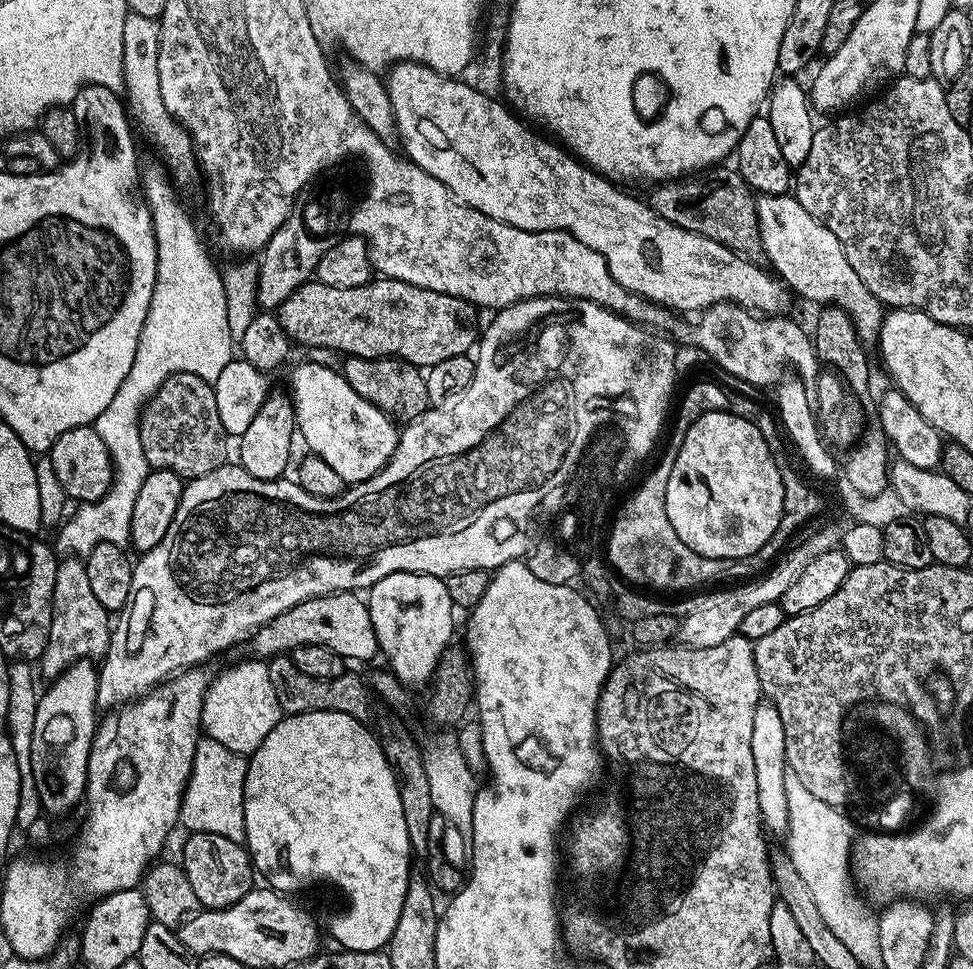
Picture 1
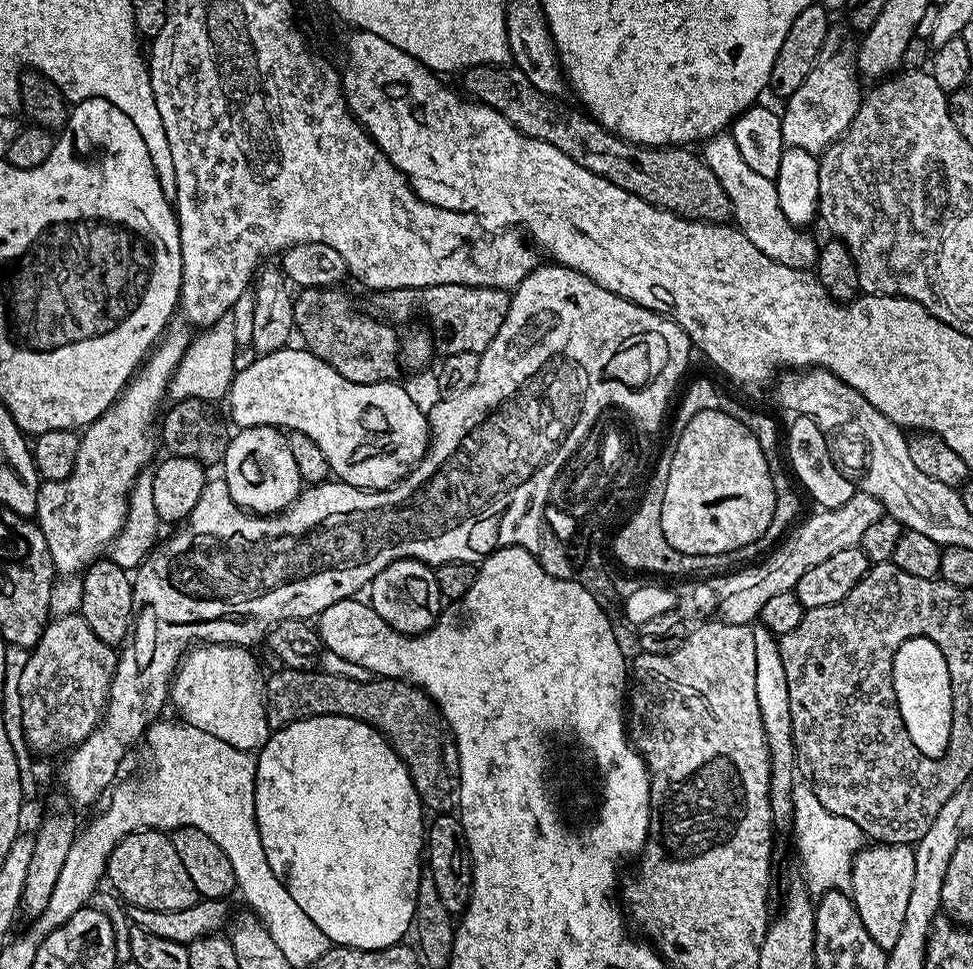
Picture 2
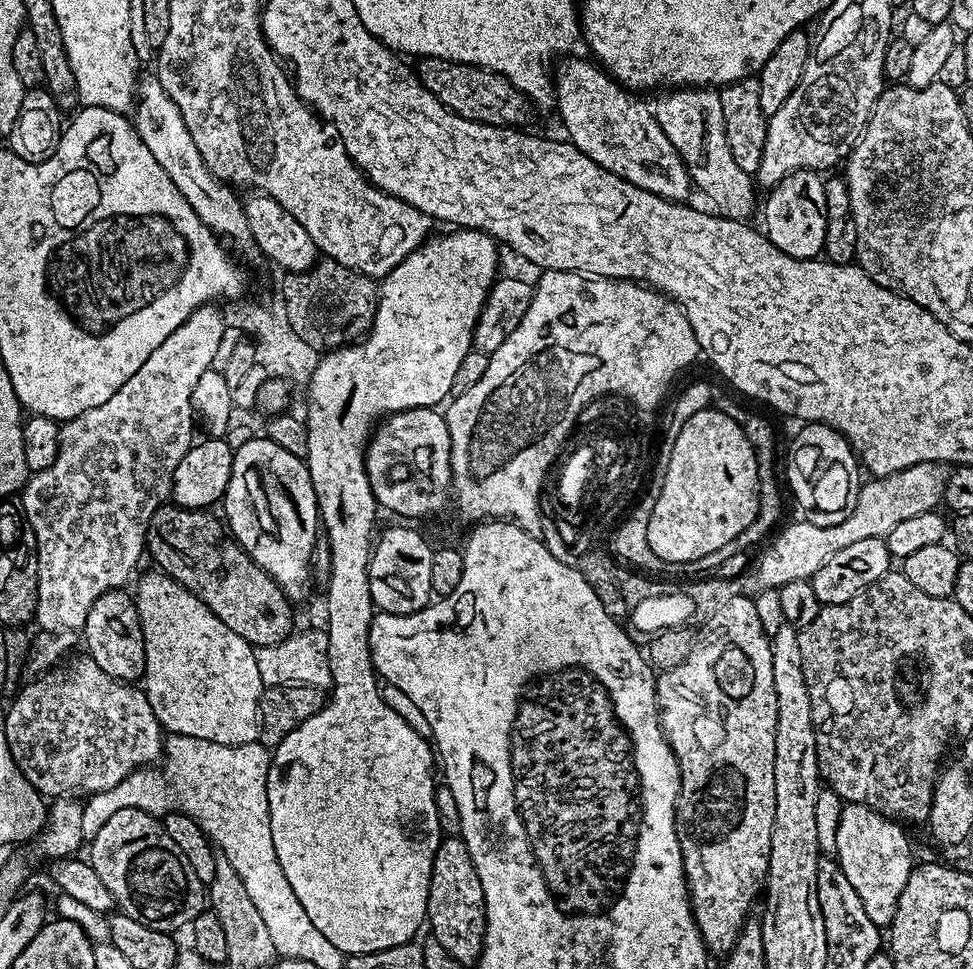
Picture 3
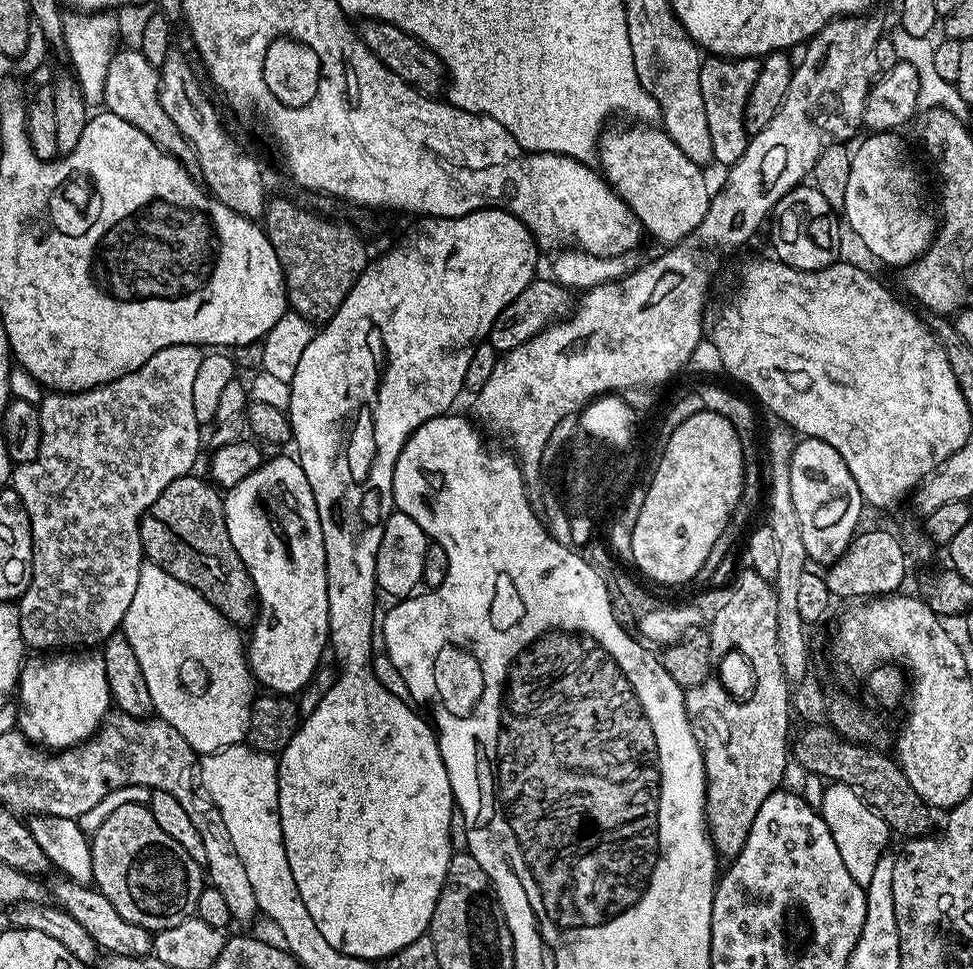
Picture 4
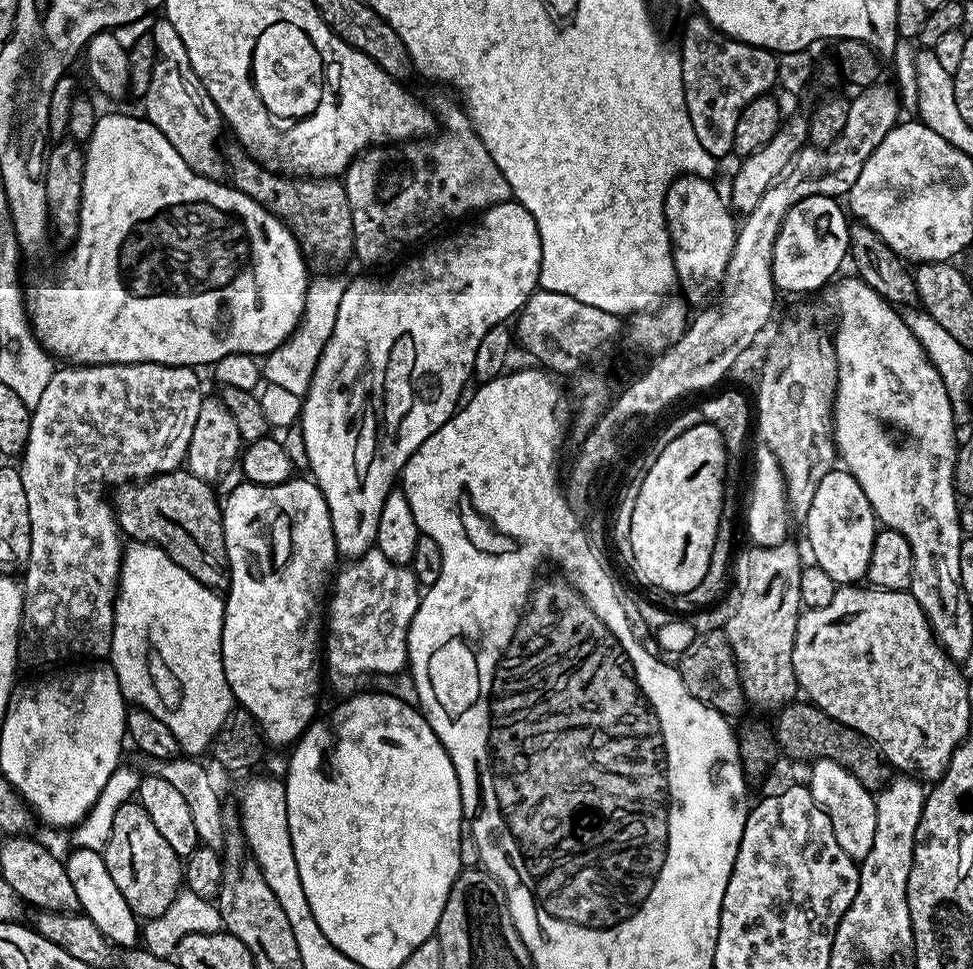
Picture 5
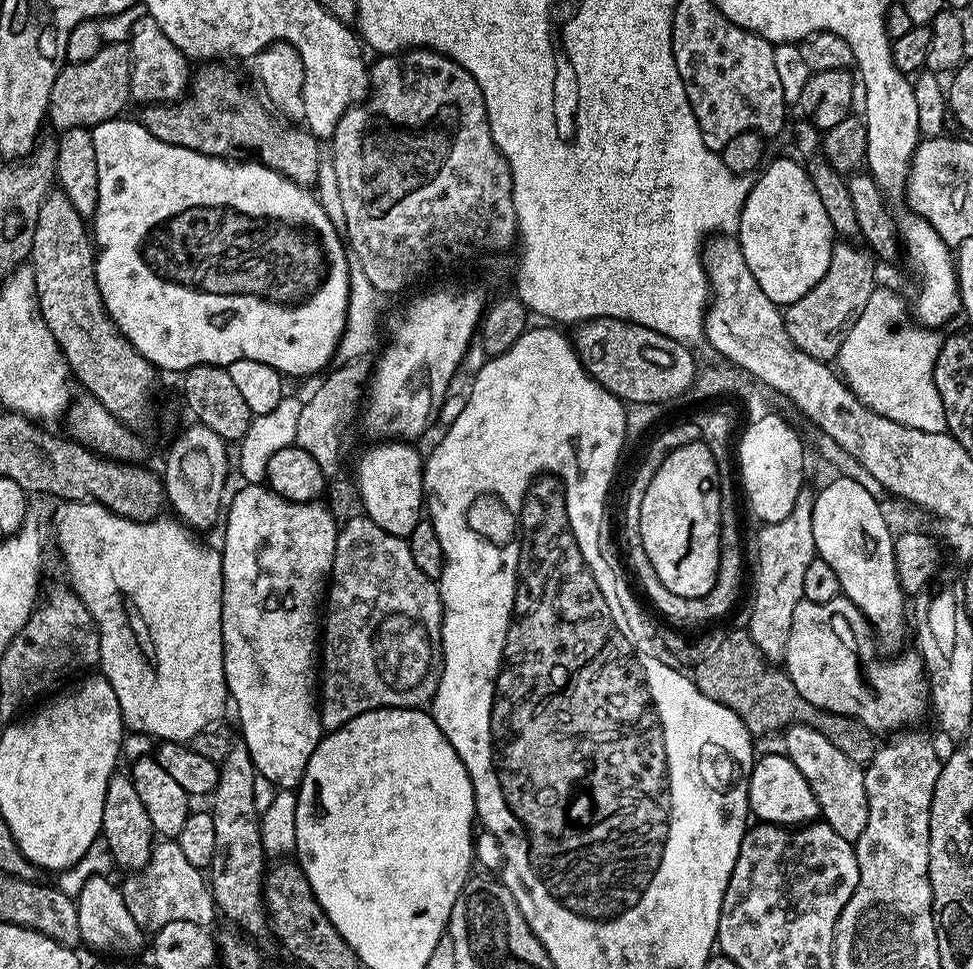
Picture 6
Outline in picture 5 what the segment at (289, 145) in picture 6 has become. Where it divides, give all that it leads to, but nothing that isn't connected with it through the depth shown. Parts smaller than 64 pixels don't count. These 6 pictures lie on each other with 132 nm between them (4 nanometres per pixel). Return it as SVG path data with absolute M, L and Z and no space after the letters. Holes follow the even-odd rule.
M232 142L222 152L226 161L226 176L232 187L258 201L263 208L273 212L288 225L300 249L316 270L336 270L353 255L352 219L350 202L343 183L336 178L293 178L288 174L271 172L248 155L239 143Z

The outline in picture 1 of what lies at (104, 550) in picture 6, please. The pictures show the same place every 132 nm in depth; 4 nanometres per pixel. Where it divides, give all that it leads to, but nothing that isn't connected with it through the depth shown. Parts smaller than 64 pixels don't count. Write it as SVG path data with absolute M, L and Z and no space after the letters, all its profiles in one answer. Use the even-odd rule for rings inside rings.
M260 658L251 659L232 664L221 676L211 677L200 719L203 735L207 739L222 742L226 750L234 750L245 758L266 742L266 734L270 734L270 730L274 730L282 719L278 694L274 694L267 663Z

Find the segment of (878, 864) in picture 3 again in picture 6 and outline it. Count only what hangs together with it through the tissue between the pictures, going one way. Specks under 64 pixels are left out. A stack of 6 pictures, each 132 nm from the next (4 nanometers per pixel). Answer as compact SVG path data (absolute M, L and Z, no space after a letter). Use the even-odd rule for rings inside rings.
M805 724L792 725L783 736L783 751L794 762L794 766L802 770L802 778L810 782L810 790L814 790L823 823L829 824L834 834L854 842L860 837L862 830L866 830L868 799L864 785L864 768L846 758L846 754L836 749L827 738L822 738L818 730Z

